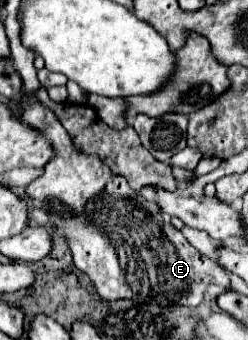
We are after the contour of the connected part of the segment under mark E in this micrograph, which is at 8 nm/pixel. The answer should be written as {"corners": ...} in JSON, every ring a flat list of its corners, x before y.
{"corners":[[30,100,22,104,20,118,28,126,50,134,54,146,54,158,26,192,34,204,50,208,50,222,66,236,76,268,92,278,100,298,198,306,210,284,230,288,226,270,190,246,160,208,134,192,126,178,112,174,98,156,82,154,50,108]]}

